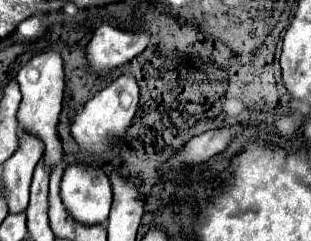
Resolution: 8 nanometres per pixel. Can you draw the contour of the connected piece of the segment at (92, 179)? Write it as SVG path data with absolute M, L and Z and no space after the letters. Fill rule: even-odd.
M72 164L64 172L60 196L78 222L102 224L110 212L112 186L98 166Z

